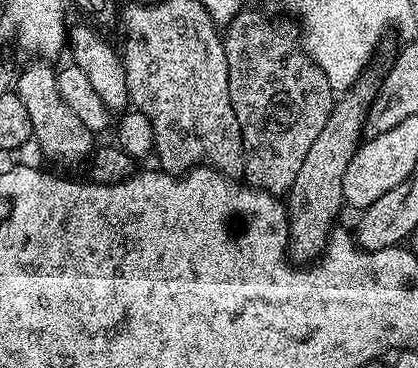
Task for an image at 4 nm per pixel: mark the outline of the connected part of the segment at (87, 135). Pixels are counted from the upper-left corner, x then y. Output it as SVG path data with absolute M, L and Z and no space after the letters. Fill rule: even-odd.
M46 60L31 62L34 63L24 67L17 75L16 92L20 100L24 100L24 108L28 108L28 117L32 120L33 145L38 145L43 156L54 162L63 162L66 166L72 165L73 162L85 163L96 145L95 131L84 128L80 116L75 116L72 108L64 104L55 67L50 67L53 65Z

